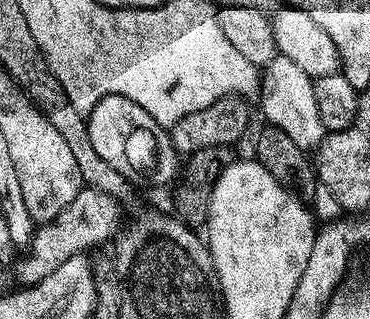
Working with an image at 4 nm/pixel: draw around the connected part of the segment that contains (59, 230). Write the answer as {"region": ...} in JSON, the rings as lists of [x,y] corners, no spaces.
{"region":[[[85,185],[70,201],[70,205],[54,221],[39,224],[35,228],[35,235],[32,244],[27,249],[24,260],[20,264],[17,262],[16,275],[24,285],[40,285],[43,279],[51,280],[56,274],[56,270],[64,261],[70,261],[70,257],[83,255],[91,252],[91,247],[96,247],[99,243],[104,243],[108,238],[121,230],[120,223],[120,203],[121,200],[114,195],[108,195],[96,187]]]}

